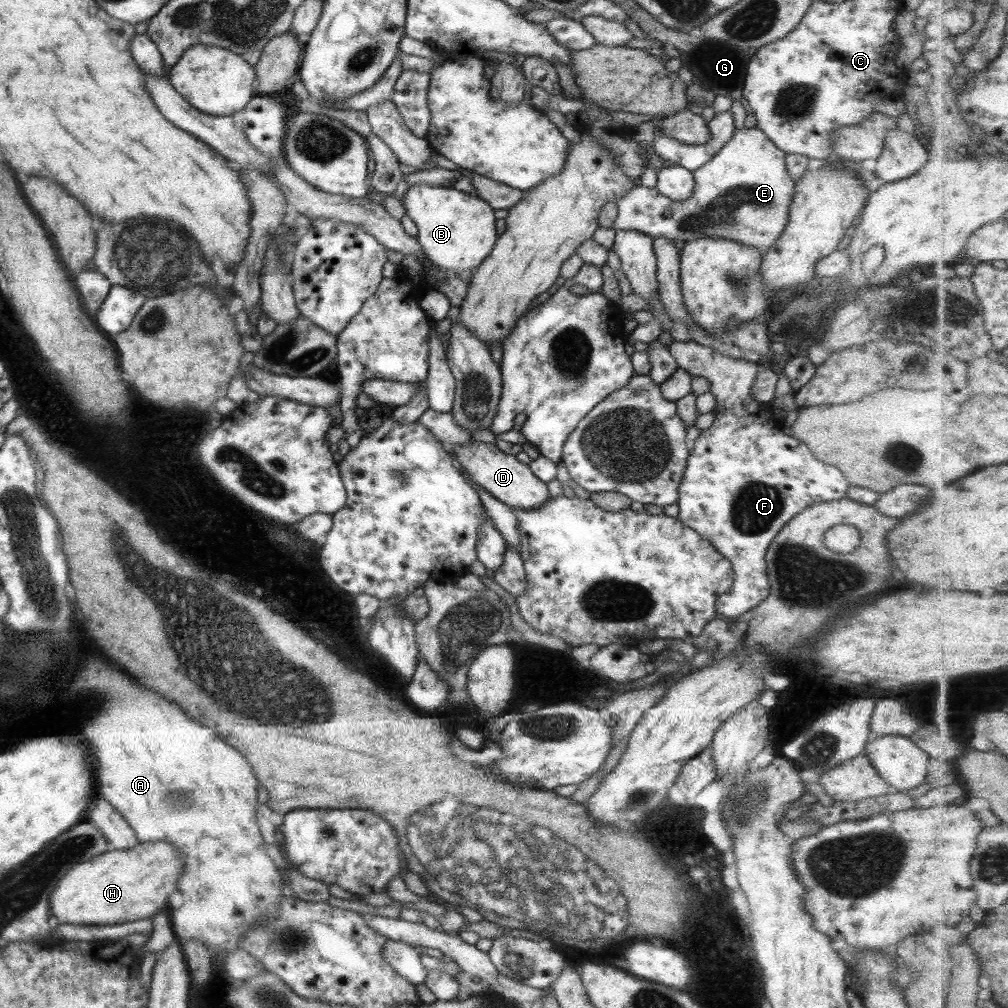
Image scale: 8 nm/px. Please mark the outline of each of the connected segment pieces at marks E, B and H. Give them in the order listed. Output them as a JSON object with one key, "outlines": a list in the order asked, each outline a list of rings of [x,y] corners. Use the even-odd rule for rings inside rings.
{"outlines":[[[[741,127],[741,129],[734,129],[733,136],[729,142],[725,142],[723,146],[720,146],[720,149],[711,155],[711,158],[708,158],[707,162],[703,163],[703,166],[699,166],[698,169],[695,169],[692,172],[692,177],[694,178],[694,187],[691,194],[686,199],[682,201],[671,201],[667,200],[666,196],[659,194],[656,188],[645,188],[640,184],[634,186],[627,194],[624,194],[619,200],[616,201],[617,216],[614,222],[614,226],[611,229],[617,230],[636,230],[642,232],[643,234],[649,235],[651,238],[663,237],[671,241],[675,241],[678,244],[687,241],[693,240],[694,238],[727,238],[729,240],[735,240],[739,244],[744,244],[745,246],[752,246],[752,248],[757,249],[762,255],[765,255],[771,246],[774,245],[774,242],[781,236],[783,229],[788,221],[788,212],[789,205],[791,204],[793,193],[794,193],[794,180],[790,177],[790,174],[787,172],[785,166],[784,153],[782,150],[779,150],[775,145],[773,145],[762,130],[759,130],[757,127],[747,128]]],[[[413,183],[400,199],[407,218],[417,229],[416,239],[433,265],[455,276],[471,272],[491,252],[498,237],[495,233],[494,210],[472,194],[439,185]]],[[[165,842],[138,843],[131,849],[110,850],[91,860],[78,862],[57,882],[48,898],[48,914],[57,924],[108,926],[147,919],[165,906],[167,896],[176,890],[175,884],[183,872],[177,851]]]]}

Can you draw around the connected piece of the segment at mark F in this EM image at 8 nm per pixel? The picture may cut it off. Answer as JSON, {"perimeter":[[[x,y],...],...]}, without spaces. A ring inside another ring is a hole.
{"perimeter":[[[674,341],[667,350],[675,360],[677,368],[692,377],[697,376],[708,381],[709,393],[715,400],[715,406],[711,412],[711,424],[700,430],[686,458],[685,470],[677,487],[676,519],[683,526],[694,530],[701,538],[709,541],[715,550],[730,562],[733,571],[732,588],[717,596],[714,607],[716,613],[727,618],[735,618],[747,610],[755,609],[767,598],[770,588],[765,553],[771,539],[781,530],[781,527],[800,510],[813,503],[834,501],[845,497],[849,484],[845,482],[845,478],[837,468],[819,462],[803,442],[783,433],[779,421],[763,422],[767,420],[763,416],[769,416],[769,414],[761,412],[763,406],[750,396],[751,385],[758,373],[754,362],[743,362],[721,356],[715,350],[699,346],[693,341]]]}

